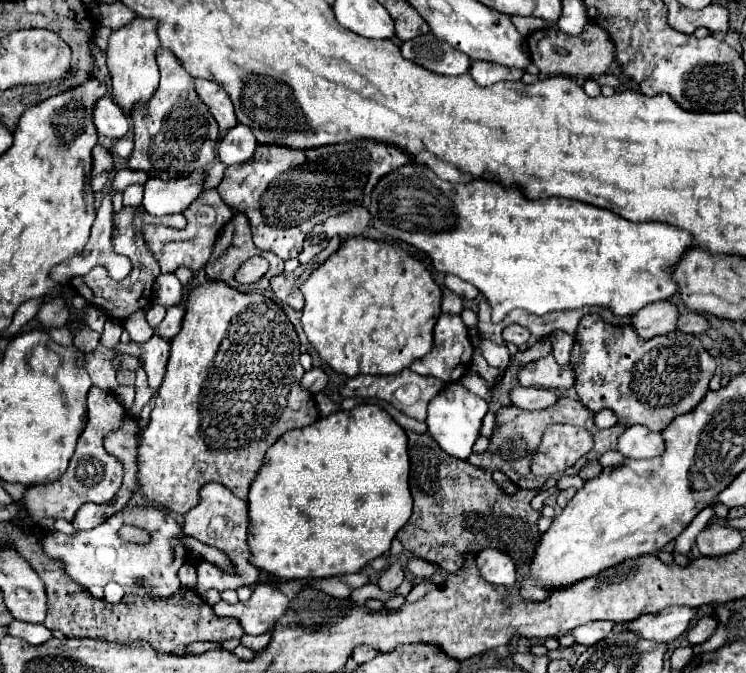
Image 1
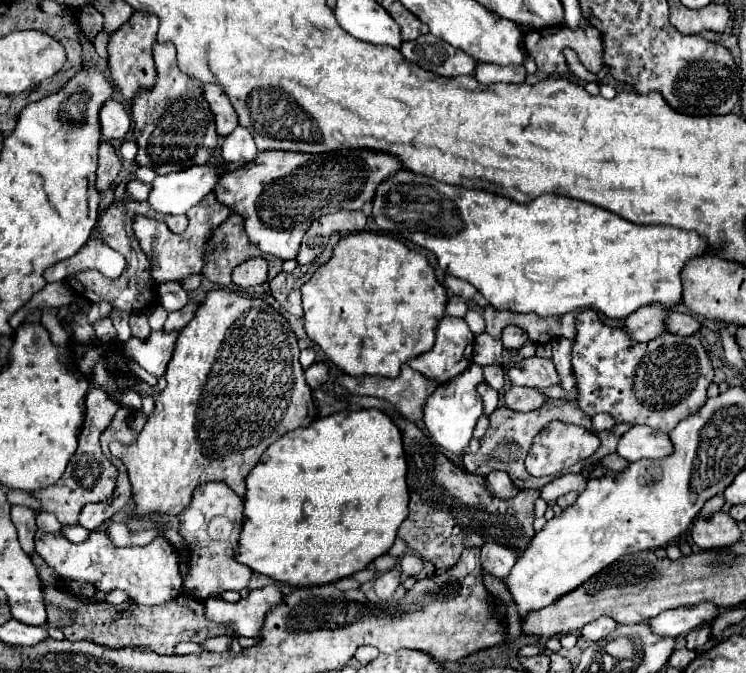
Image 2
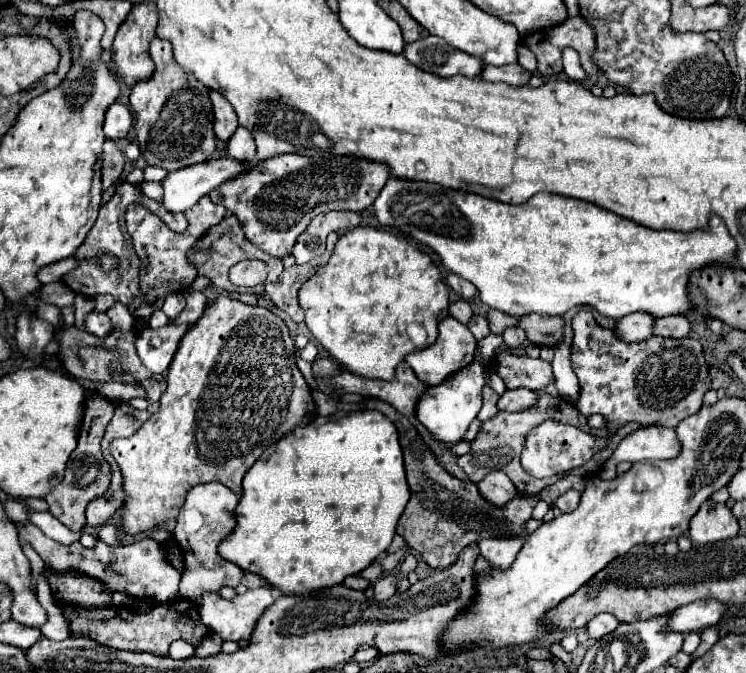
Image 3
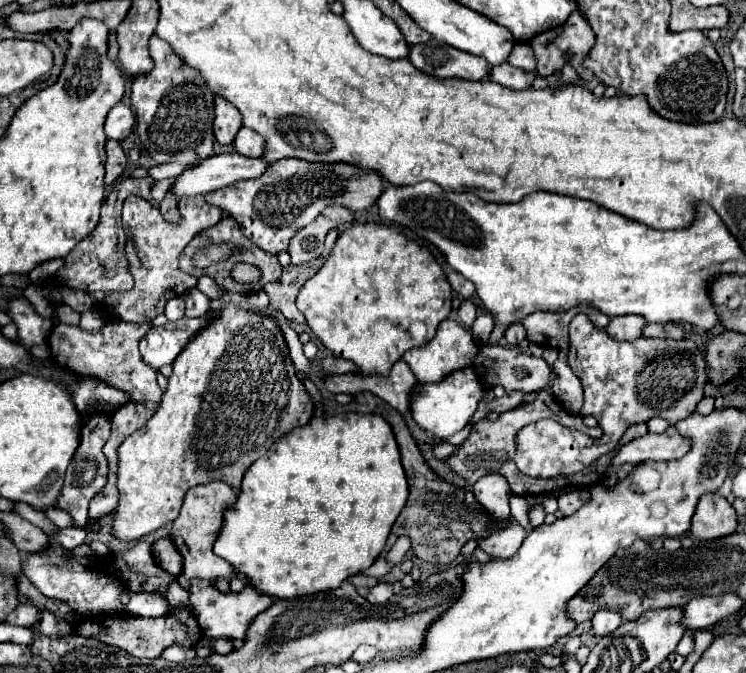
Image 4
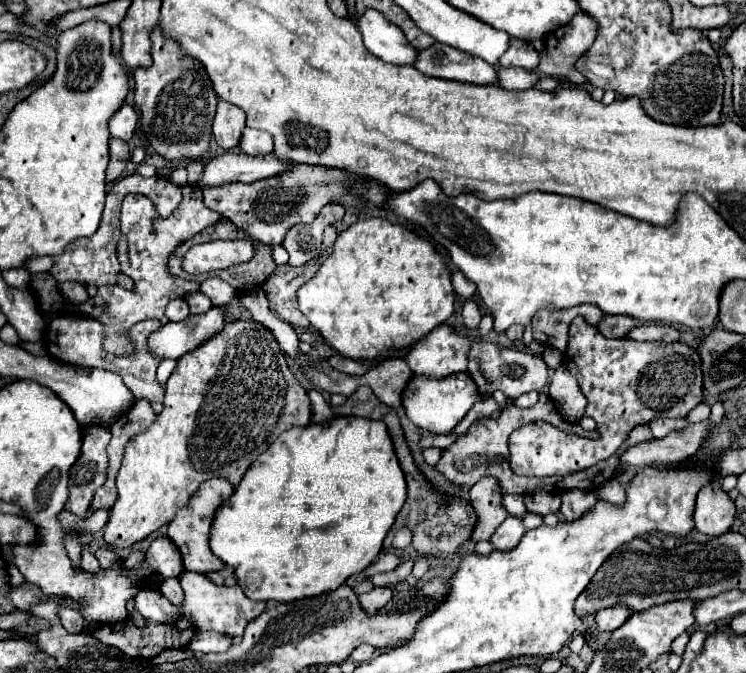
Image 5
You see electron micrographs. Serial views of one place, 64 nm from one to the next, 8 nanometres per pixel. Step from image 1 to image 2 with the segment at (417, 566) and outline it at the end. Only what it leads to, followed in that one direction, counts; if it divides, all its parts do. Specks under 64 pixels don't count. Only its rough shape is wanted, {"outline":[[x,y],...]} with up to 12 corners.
{"outline":[[414,552],[400,560],[404,576],[418,576],[424,562]]}

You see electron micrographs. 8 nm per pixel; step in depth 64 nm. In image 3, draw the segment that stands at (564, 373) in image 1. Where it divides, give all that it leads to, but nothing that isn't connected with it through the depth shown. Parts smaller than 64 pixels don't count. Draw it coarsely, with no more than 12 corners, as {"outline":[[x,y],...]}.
{"outline":[[496,356],[506,388],[544,390],[552,364],[540,358]]}

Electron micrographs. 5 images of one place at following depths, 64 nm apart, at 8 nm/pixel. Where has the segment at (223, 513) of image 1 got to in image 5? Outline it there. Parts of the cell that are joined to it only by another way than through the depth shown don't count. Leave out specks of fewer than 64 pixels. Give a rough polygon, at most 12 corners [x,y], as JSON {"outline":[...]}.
{"outline":[[224,478],[200,484],[168,524],[186,572],[218,572],[210,550],[216,510],[234,494]]}

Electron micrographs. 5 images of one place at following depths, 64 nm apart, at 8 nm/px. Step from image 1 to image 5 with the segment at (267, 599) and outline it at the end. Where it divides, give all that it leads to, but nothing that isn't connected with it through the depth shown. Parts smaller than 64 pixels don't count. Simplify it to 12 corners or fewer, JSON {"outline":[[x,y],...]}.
{"outline":[[180,574],[186,616],[202,630],[242,638],[266,602],[204,574]]}

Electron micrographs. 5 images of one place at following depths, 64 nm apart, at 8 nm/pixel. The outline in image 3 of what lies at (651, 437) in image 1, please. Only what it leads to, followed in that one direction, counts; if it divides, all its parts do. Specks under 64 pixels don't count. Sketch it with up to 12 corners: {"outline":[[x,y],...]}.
{"outline":[[644,426],[628,434],[606,462],[666,460],[680,452],[674,430]]}

